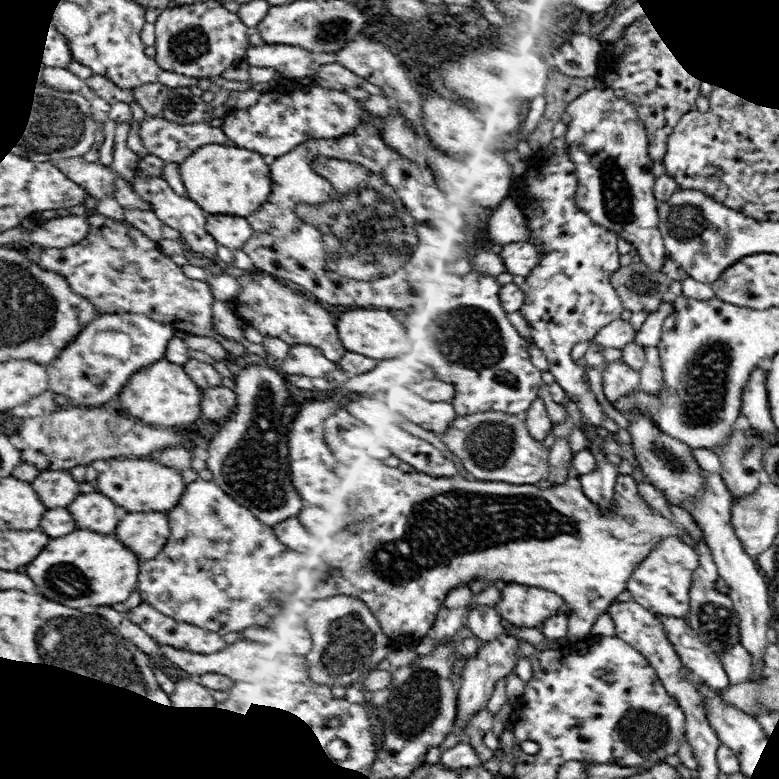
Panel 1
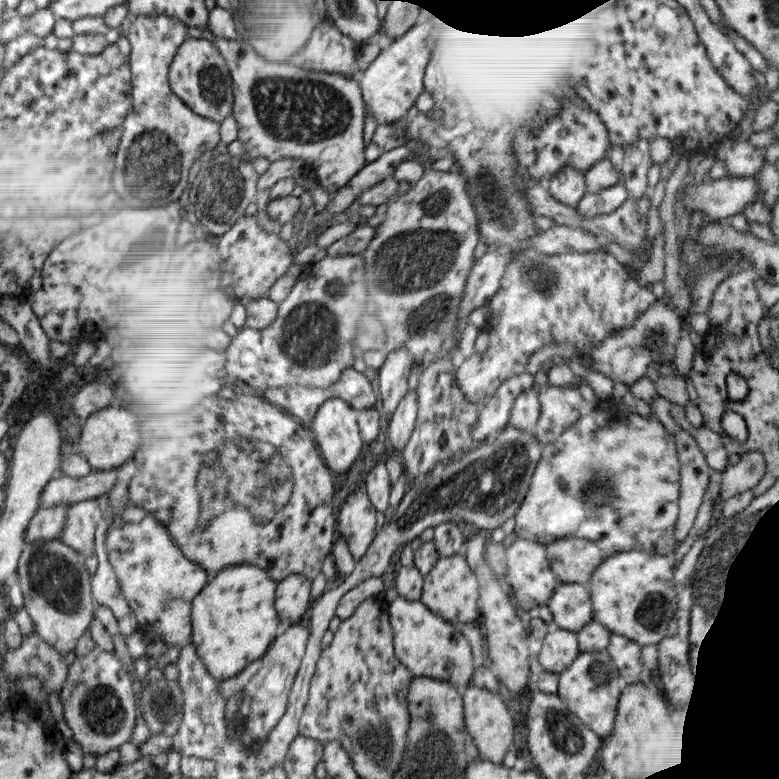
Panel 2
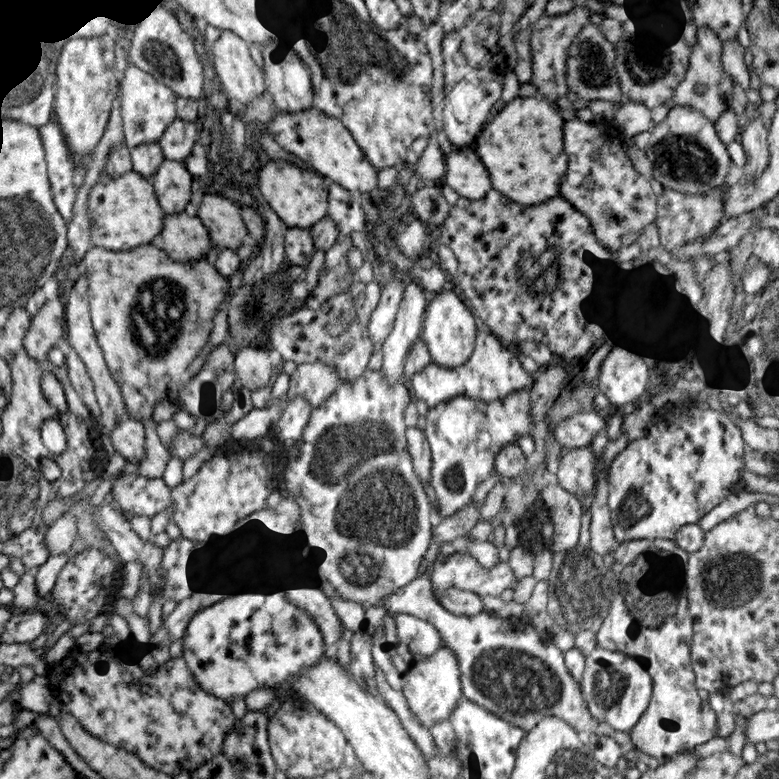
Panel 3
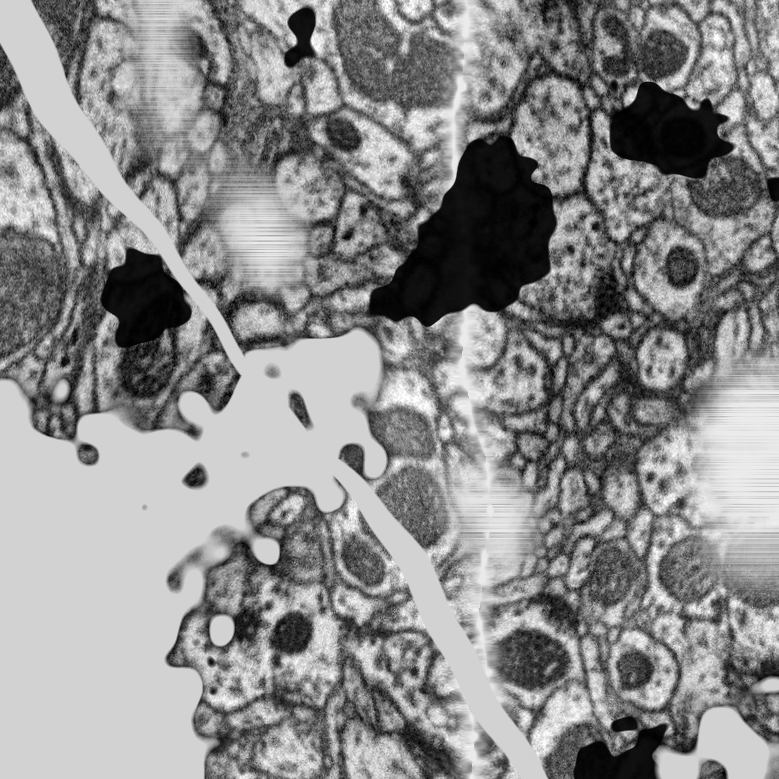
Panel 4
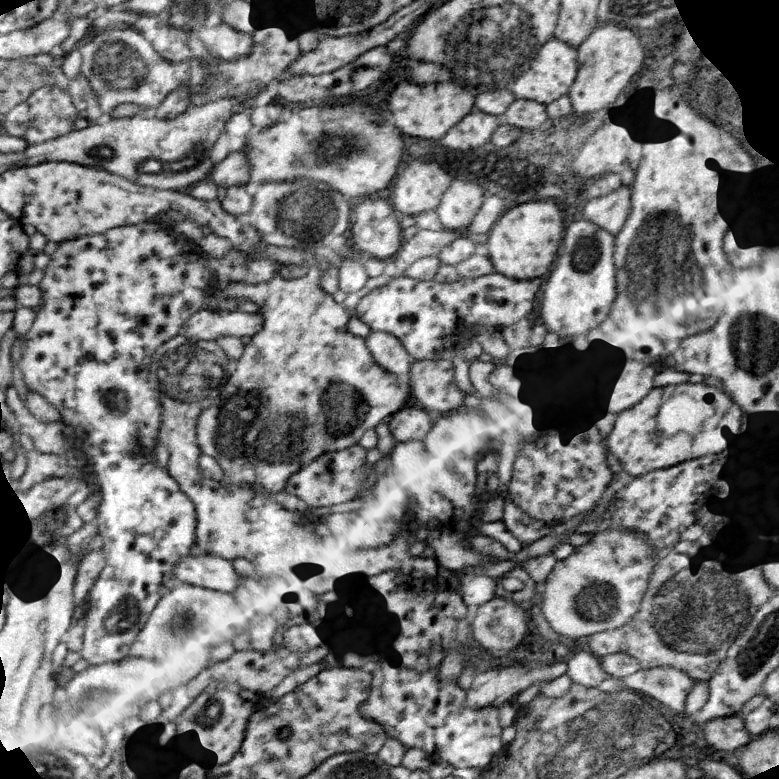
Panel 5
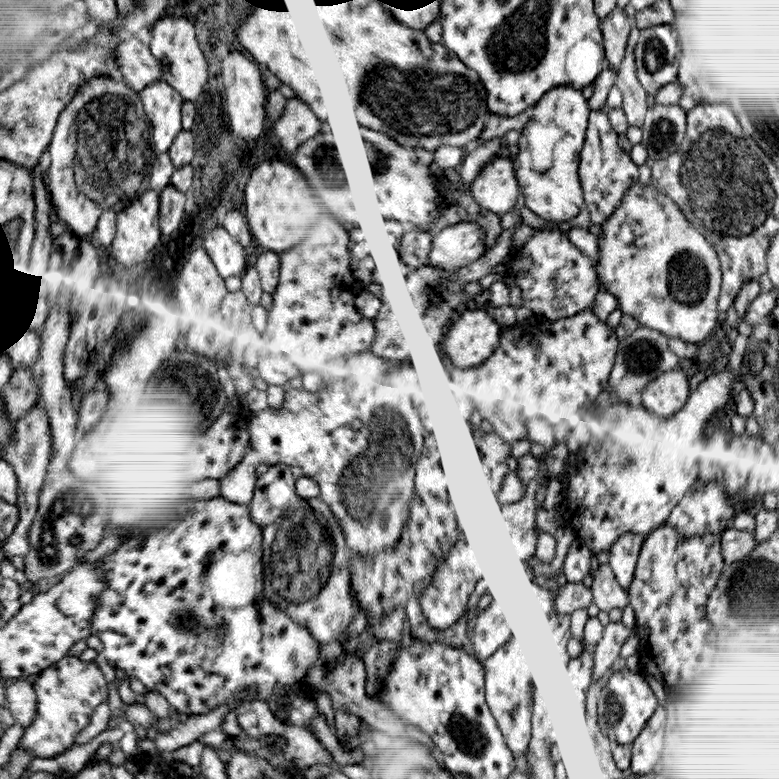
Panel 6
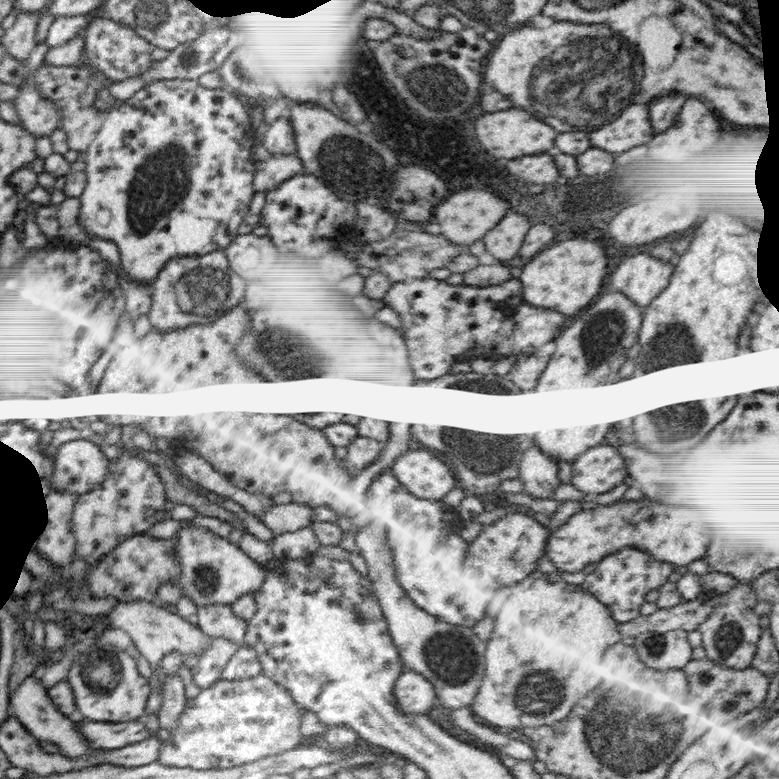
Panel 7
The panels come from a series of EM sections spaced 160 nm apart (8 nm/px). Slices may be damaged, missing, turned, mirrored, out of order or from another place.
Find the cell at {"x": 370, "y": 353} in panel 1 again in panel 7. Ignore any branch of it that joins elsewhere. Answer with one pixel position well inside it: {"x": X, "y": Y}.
{"x": 420, "y": 472}

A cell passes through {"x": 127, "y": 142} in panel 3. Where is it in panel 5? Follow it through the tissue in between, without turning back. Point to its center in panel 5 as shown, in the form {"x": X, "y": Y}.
{"x": 551, "y": 73}

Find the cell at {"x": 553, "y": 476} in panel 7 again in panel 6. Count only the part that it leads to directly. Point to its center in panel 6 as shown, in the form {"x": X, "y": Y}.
{"x": 457, "y": 245}

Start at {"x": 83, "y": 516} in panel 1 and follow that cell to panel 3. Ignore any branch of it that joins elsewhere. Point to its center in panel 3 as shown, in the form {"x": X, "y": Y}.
{"x": 172, "y": 182}

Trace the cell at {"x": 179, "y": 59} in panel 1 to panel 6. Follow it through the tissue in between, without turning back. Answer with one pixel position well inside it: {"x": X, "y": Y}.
{"x": 657, "y": 52}

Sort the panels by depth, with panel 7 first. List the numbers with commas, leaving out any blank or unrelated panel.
7, 6, 5, 4, 3, 2, 1

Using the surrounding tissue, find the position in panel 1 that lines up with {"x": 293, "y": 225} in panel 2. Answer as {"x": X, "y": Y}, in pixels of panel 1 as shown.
{"x": 585, "y": 351}

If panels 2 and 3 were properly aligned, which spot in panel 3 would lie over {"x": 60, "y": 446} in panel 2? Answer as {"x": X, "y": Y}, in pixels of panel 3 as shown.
{"x": 695, "y": 294}

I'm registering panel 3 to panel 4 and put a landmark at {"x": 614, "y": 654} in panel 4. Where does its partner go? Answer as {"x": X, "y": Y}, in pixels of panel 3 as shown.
{"x": 591, "y": 674}

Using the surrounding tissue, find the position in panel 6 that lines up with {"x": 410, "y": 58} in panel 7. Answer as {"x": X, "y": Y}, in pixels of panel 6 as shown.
{"x": 72, "y": 331}

